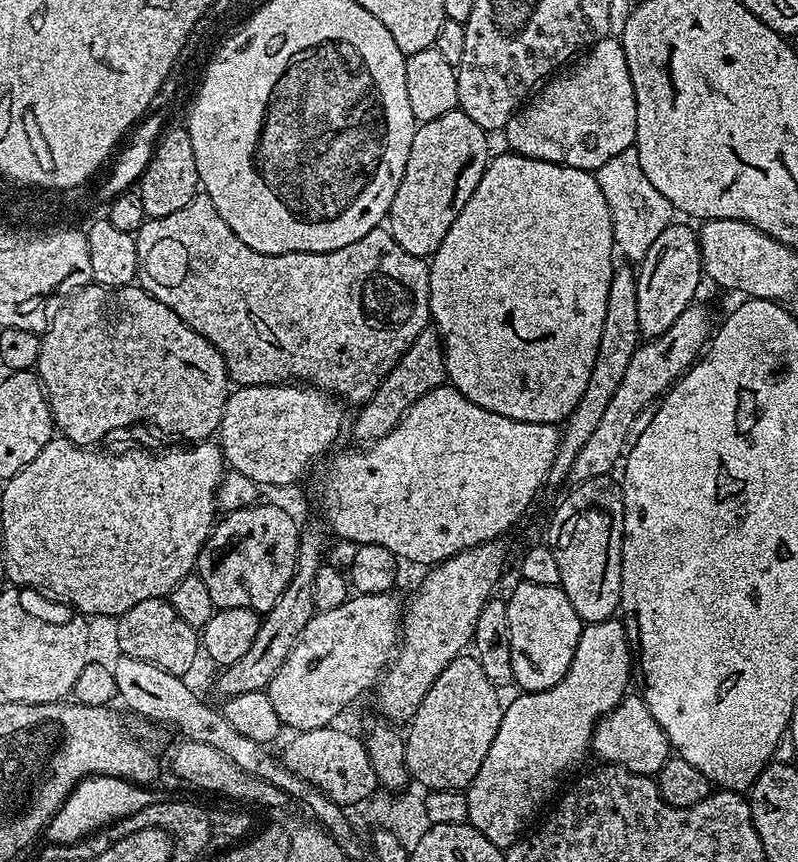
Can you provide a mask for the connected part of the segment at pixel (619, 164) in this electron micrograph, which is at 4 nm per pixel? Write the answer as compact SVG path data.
M634 146L608 160L594 175L610 208L612 239L617 251L621 251L629 261L643 260L646 251L650 250L651 243L673 221L672 204L651 185L650 178L646 178Z

